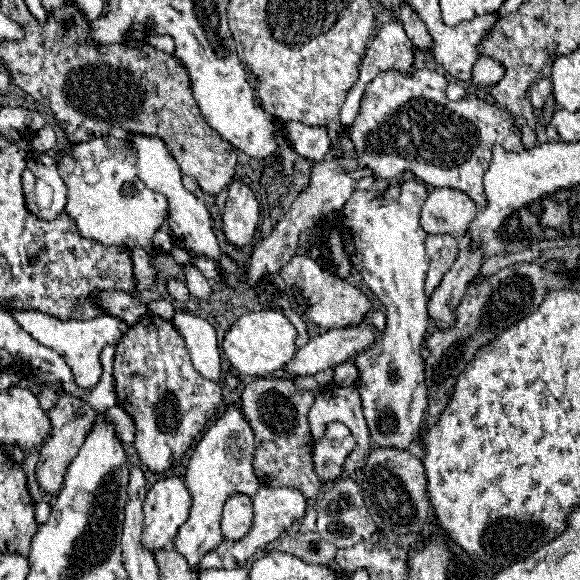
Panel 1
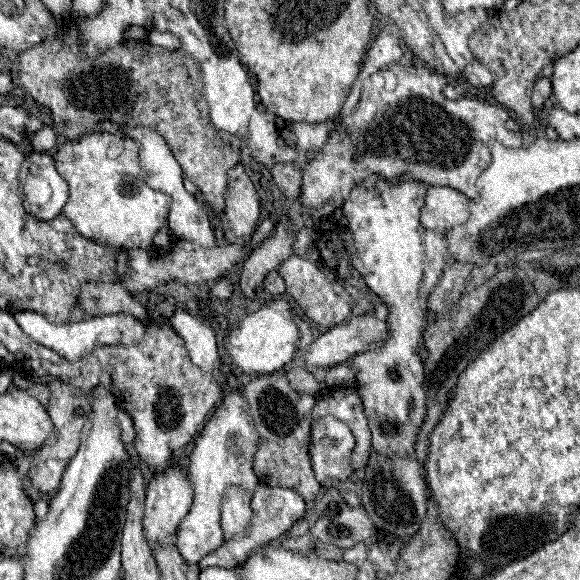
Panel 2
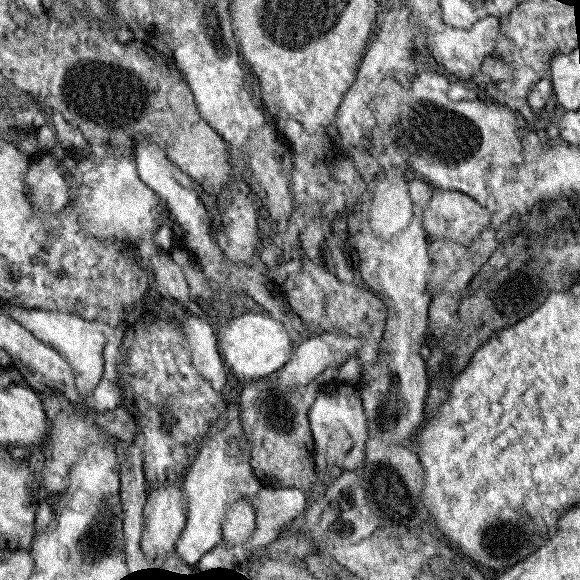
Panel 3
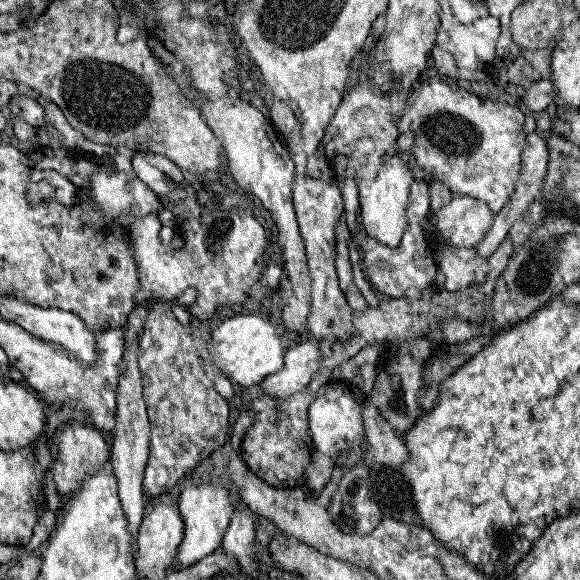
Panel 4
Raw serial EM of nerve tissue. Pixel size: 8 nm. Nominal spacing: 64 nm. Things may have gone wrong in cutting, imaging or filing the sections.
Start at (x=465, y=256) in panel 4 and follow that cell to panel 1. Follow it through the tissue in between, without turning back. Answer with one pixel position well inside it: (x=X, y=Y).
(x=442, y=251)

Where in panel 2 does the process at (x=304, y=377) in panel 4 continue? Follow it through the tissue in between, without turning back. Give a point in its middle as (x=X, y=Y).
(x=361, y=334)

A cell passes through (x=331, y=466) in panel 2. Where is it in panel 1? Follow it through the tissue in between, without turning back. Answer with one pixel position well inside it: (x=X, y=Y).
(x=329, y=455)

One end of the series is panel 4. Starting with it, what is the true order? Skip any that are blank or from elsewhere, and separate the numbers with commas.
4, 3, 1, 2

